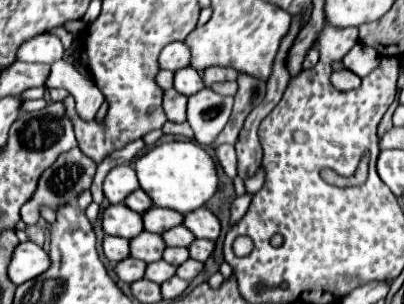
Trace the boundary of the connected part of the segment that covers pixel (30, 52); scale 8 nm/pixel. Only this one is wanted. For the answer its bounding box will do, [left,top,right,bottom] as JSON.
[18,33,64,63]

